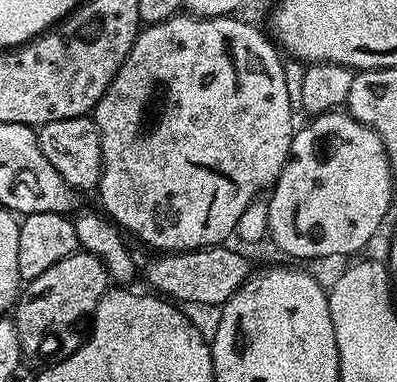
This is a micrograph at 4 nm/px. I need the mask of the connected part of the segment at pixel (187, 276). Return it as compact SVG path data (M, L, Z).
M214 246L212 248L196 248L190 252L167 252L157 254L149 265L144 265L143 280L150 284L154 293L160 294L162 297L168 298L173 302L185 304L214 304L220 306L229 301L231 294L235 294L235 290L239 290L239 286L243 286L243 282L251 275L251 267L249 268L249 260L241 252L232 252L229 246Z

